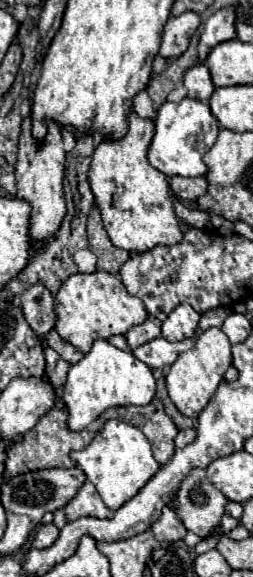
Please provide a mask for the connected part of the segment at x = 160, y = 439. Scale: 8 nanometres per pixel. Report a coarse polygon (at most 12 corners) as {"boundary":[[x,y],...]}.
{"boundary":[[162,400],[108,408],[98,420],[126,420],[144,432],[158,464],[174,456],[178,426]]}

